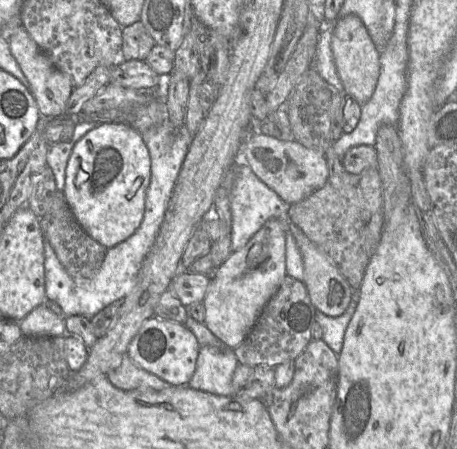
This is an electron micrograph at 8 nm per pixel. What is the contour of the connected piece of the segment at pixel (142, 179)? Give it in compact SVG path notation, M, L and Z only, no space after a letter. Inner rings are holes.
M106 122L74 145L63 193L82 228L109 249L127 240L140 226L150 181L151 158L142 135L125 122Z

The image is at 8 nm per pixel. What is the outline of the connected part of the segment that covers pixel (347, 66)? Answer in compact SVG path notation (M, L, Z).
M350 14L337 23L332 34L331 48L345 96L353 97L361 105L365 104L372 97L378 82L380 53L358 16Z

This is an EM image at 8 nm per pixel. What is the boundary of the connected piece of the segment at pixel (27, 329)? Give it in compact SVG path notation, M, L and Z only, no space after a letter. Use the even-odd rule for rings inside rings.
M46 304L35 308L20 323L23 335L29 337L64 336L65 318L59 317Z

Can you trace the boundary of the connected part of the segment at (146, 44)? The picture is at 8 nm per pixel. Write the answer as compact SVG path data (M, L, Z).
M141 20L122 29L121 59L145 61L156 45Z

